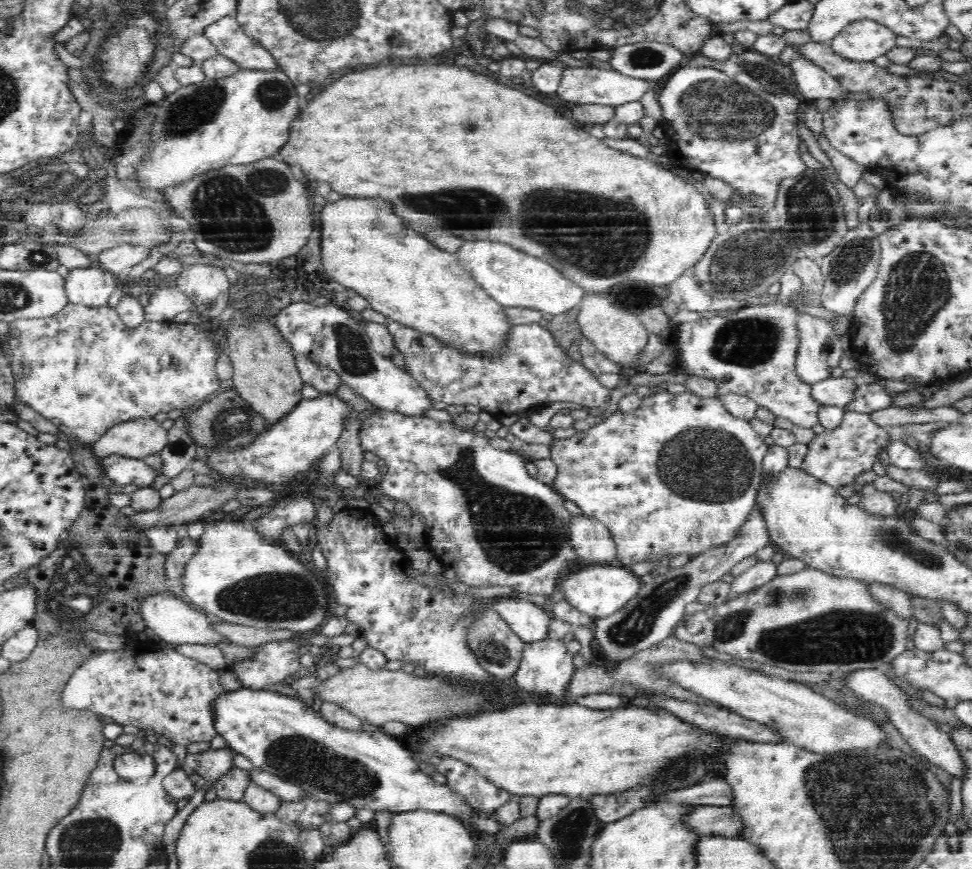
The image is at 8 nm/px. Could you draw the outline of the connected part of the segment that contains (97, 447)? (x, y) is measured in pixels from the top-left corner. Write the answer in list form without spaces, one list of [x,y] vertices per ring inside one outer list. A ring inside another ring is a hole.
[[[137,418],[119,424],[92,442],[92,453],[98,460],[109,454],[144,458],[158,454],[168,446],[168,429],[152,418]]]

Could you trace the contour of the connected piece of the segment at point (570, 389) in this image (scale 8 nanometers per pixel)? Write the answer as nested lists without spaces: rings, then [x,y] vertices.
[[[389,320],[387,328],[395,348],[404,356],[404,370],[410,373],[434,402],[477,404],[495,416],[525,412],[526,416],[552,404],[602,407],[612,390],[605,388],[590,369],[576,362],[568,350],[557,342],[554,334],[539,323],[516,325],[508,350],[502,360],[486,360],[462,355],[442,347],[427,336],[399,322]]]

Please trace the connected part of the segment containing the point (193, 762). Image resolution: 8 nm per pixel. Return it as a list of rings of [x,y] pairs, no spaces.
[[[230,749],[187,753],[184,756],[183,767],[188,774],[198,773],[204,779],[206,786],[213,788],[216,780],[232,768],[232,753]]]

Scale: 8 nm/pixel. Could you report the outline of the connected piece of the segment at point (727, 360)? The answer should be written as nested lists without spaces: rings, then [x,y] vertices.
[[[687,271],[674,282],[668,284],[670,298],[678,308],[702,312],[704,310],[724,312],[724,316],[712,318],[700,318],[695,321],[681,324],[674,333],[674,341],[678,345],[677,358],[684,359],[687,374],[695,374],[704,378],[710,378],[717,384],[716,397],[719,399],[728,394],[746,396],[758,404],[759,408],[765,408],[778,416],[786,418],[798,426],[811,428],[818,424],[818,411],[823,404],[814,399],[812,384],[806,382],[798,375],[797,358],[800,352],[801,328],[798,320],[801,319],[800,310],[805,310],[814,304],[814,300],[820,299],[820,294],[805,292],[800,288],[798,293],[789,297],[778,298],[768,304],[756,304],[747,302],[746,299],[734,298],[730,295],[706,294],[698,283],[692,278],[692,272]]]

